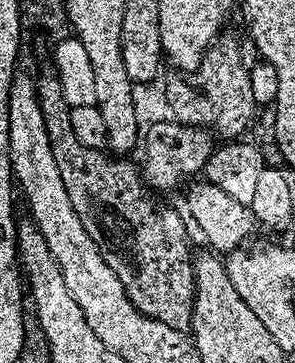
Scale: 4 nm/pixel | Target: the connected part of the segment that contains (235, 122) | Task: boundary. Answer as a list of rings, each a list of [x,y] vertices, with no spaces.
[[[227,37],[219,38],[211,44],[202,63],[196,70],[187,72],[185,75],[175,75],[164,87],[164,97],[174,113],[173,118],[188,126],[212,127],[216,125],[218,134],[224,139],[236,139],[244,135],[244,131],[253,124],[258,106],[254,101],[251,88],[251,71],[249,62],[246,63],[238,42]]]

